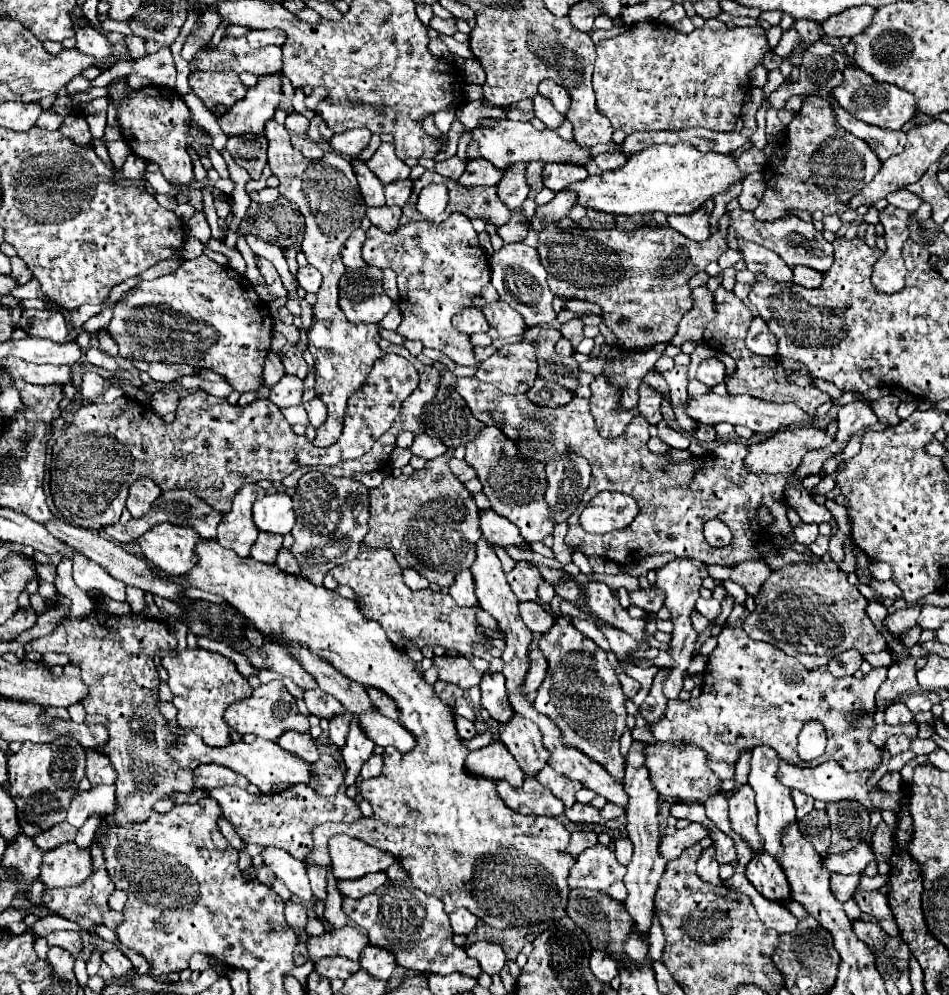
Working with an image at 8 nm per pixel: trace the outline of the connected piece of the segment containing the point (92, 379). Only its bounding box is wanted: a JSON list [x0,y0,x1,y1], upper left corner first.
[79,372,105,404]

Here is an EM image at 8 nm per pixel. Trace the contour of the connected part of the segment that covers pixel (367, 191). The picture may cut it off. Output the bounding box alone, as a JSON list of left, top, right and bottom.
[351,160,385,208]

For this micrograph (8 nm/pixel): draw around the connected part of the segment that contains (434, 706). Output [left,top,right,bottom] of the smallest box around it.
[189,540,575,930]

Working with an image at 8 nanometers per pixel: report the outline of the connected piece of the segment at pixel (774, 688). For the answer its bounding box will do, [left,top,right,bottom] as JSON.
[651,626,887,780]

